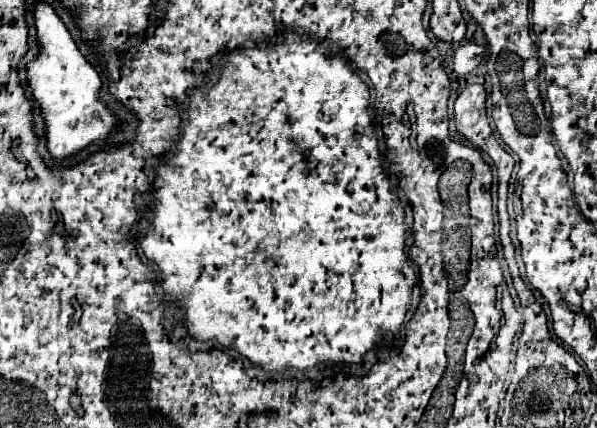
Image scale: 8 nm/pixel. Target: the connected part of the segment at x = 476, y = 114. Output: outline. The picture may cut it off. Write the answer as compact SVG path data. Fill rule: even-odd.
M468 85L466 89L462 89L462 93L458 95L456 103L454 103L454 117L456 117L456 127L458 131L478 149L482 149L484 153L488 153L488 157L494 161L496 165L496 171L498 171L498 215L500 215L500 243L502 243L502 249L504 249L504 257L506 257L506 263L510 267L510 273L512 273L512 279L514 279L514 289L516 289L516 295L532 295L532 291L524 285L524 281L520 279L520 273L518 273L518 267L516 267L516 259L514 259L514 247L512 247L512 241L510 241L510 235L508 235L508 227L510 227L510 217L508 217L508 211L506 211L506 193L508 193L508 179L510 179L510 173L514 169L514 159L510 153L506 153L502 149L502 145L496 141L494 137L494 131L488 123L488 117L486 117L486 89L484 85Z

